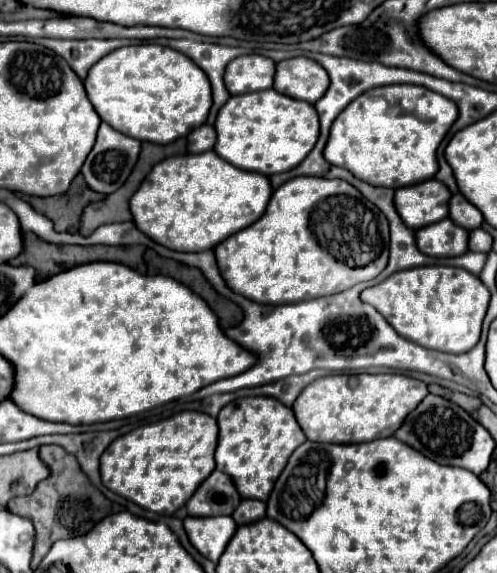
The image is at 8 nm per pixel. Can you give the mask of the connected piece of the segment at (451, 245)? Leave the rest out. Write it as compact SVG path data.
M444 219L434 225L426 225L416 231L416 243L418 249L424 255L432 257L456 257L464 255L468 241L468 231L460 225L454 225L454 221Z

